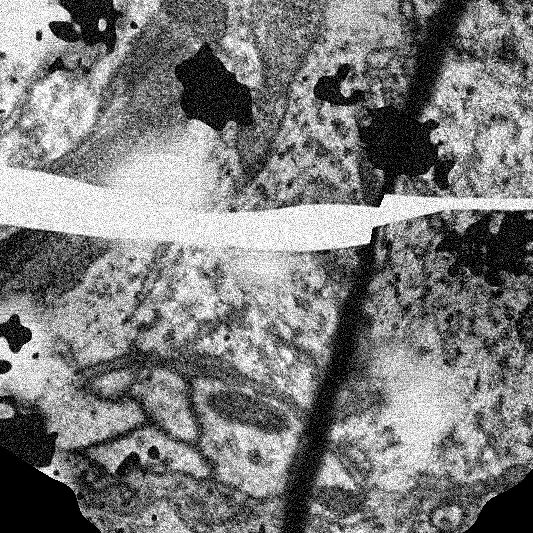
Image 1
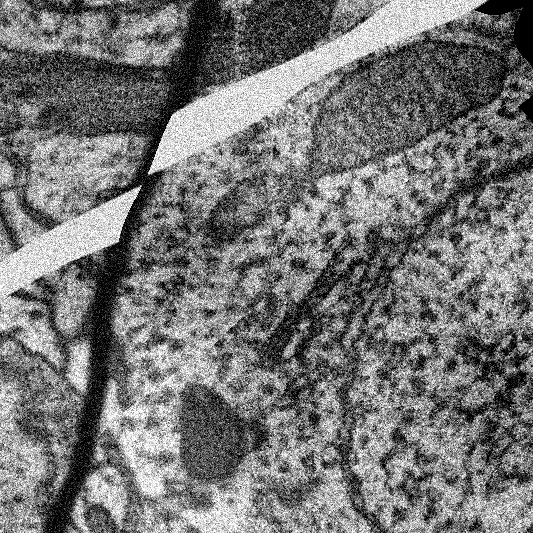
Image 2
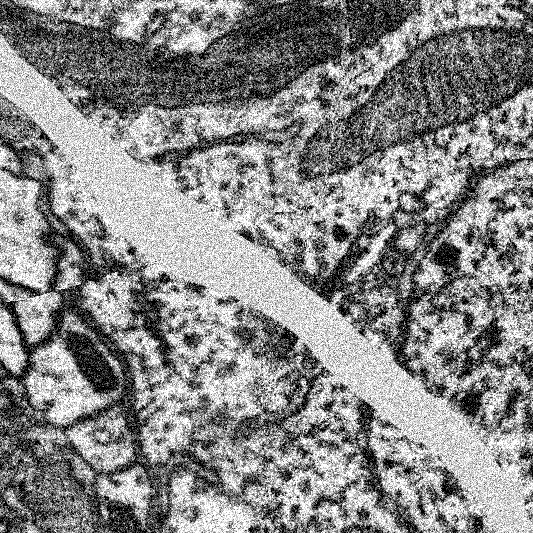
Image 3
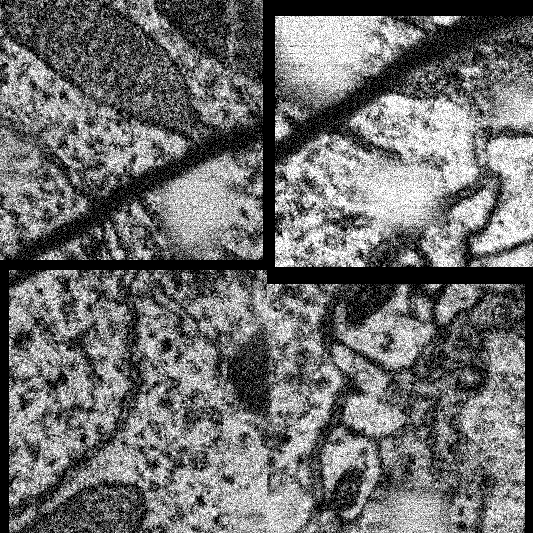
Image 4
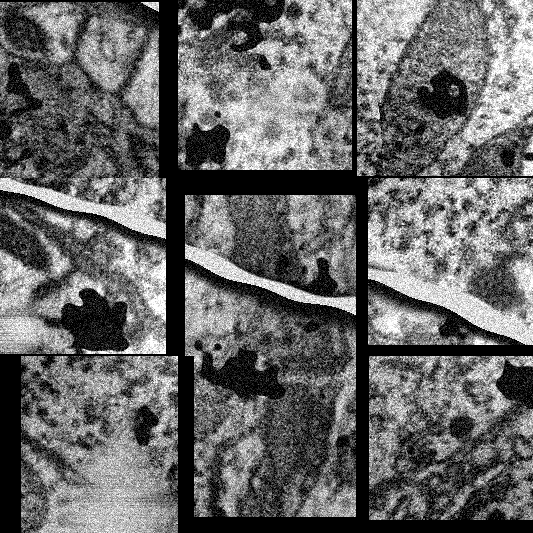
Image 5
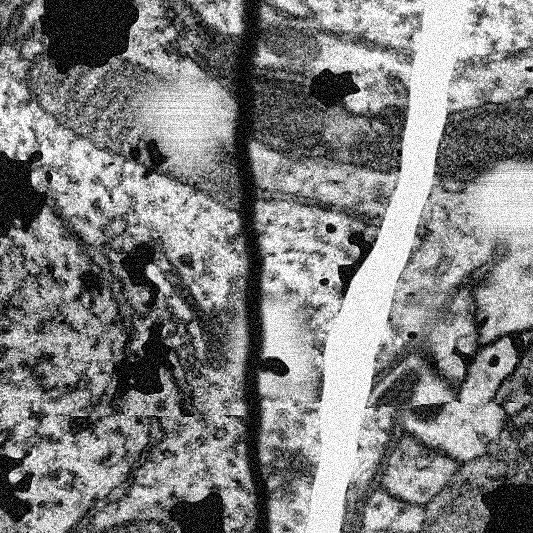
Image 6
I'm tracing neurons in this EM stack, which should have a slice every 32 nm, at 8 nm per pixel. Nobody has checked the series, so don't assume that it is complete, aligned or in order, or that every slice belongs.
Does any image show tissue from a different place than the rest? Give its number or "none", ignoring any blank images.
none

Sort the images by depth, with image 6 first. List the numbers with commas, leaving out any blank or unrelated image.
6, 3, 5, 1, 4, 2

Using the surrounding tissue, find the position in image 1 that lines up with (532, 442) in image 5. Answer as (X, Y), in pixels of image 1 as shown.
(376, 47)

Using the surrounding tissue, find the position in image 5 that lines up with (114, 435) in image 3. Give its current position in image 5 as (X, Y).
(110, 35)

